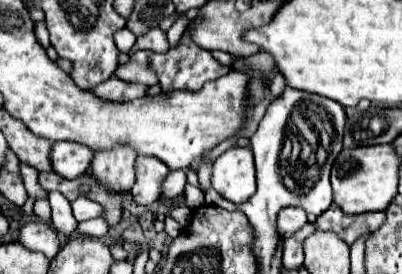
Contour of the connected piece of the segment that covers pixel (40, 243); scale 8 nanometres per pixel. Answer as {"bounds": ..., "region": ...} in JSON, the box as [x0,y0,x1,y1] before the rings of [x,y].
{"bounds":[18,222,60,258],"region":[[[28,222],[20,228],[20,238],[18,238],[28,250],[42,252],[46,258],[54,258],[60,250],[60,240],[58,234],[52,226],[46,222]]]}

